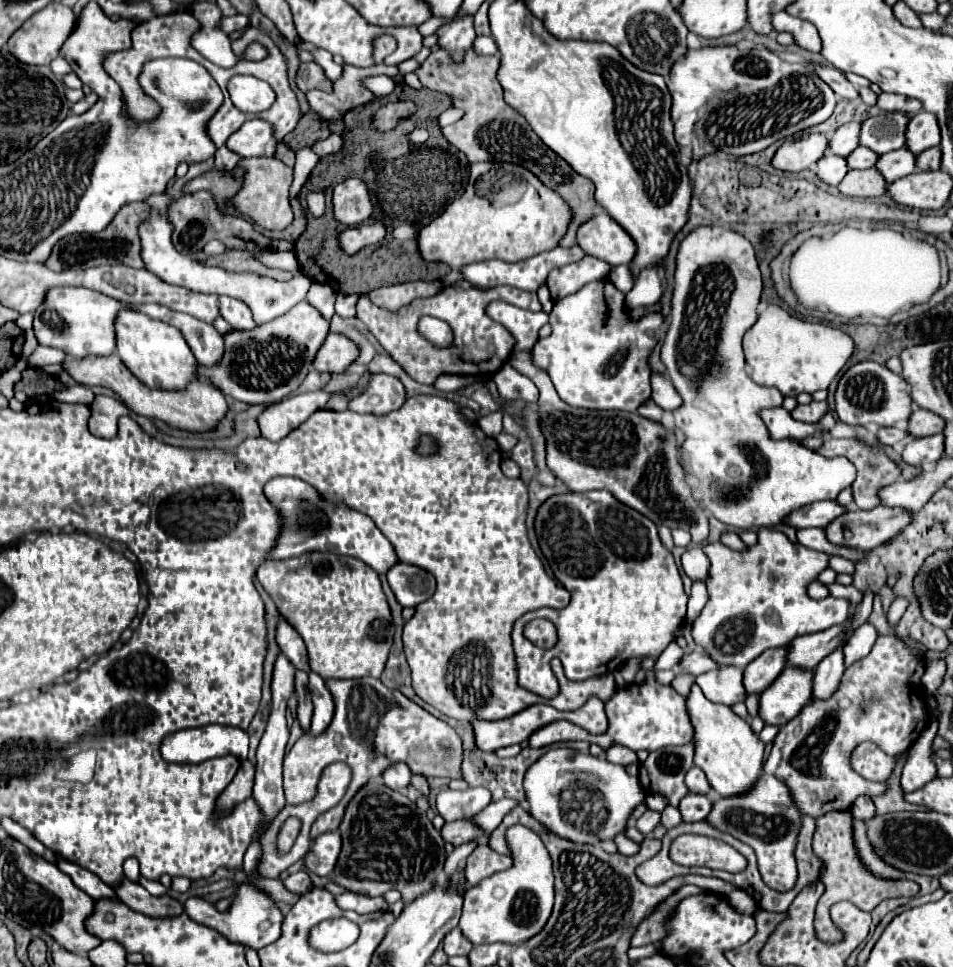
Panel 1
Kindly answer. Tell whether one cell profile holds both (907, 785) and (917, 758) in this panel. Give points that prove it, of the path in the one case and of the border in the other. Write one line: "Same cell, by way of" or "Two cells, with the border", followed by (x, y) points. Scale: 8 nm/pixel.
Same cell, by way of (906, 780)

